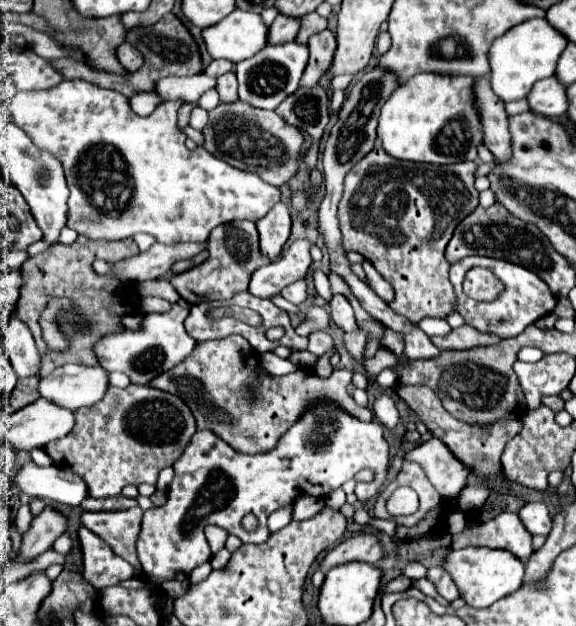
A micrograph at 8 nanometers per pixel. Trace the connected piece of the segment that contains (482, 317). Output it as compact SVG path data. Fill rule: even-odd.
M465 257L457 263L451 265L449 269L449 281L455 287L455 295L457 295L457 313L465 319L465 325L475 327L481 333L493 333L499 335L501 339L509 339L519 335L527 325L535 323L537 319L549 315L557 303L557 297L551 293L551 289L545 285L545 281L541 281L535 273L529 273L527 269L513 265L509 261L501 261L501 259L489 259L489 257ZM471 267L487 267L495 273L495 277L503 283L503 291L499 293L499 297L495 301L489 303L471 303L469 297L463 293L463 279L465 273Z

